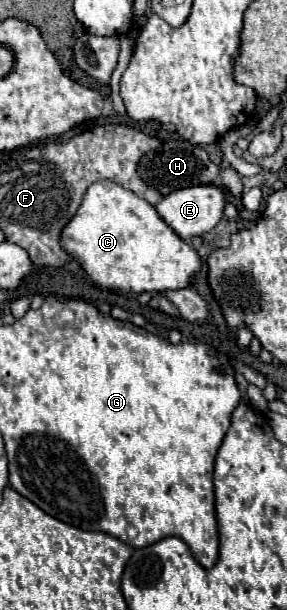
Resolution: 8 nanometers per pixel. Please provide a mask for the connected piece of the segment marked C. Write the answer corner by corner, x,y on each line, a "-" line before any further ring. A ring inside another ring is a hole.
97,181
87,189
83,203
77,209
77,215
67,223
67,227
61,233
61,245
69,255
73,255
85,267
87,275
97,285
129,293
143,293
143,291
161,293
163,289
185,289
193,285
195,275
201,269
201,257
193,249
193,245
183,241
159,217
159,213
151,203
147,203
143,197
123,189
113,181

